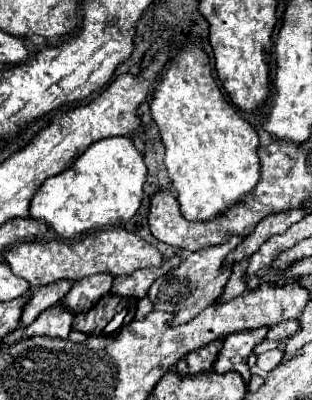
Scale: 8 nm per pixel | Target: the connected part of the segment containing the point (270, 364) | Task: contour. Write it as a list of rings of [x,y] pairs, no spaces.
[[[275,348],[275,350],[269,350],[261,356],[257,356],[257,368],[261,372],[271,372],[281,360],[283,360],[283,352],[279,348]]]

